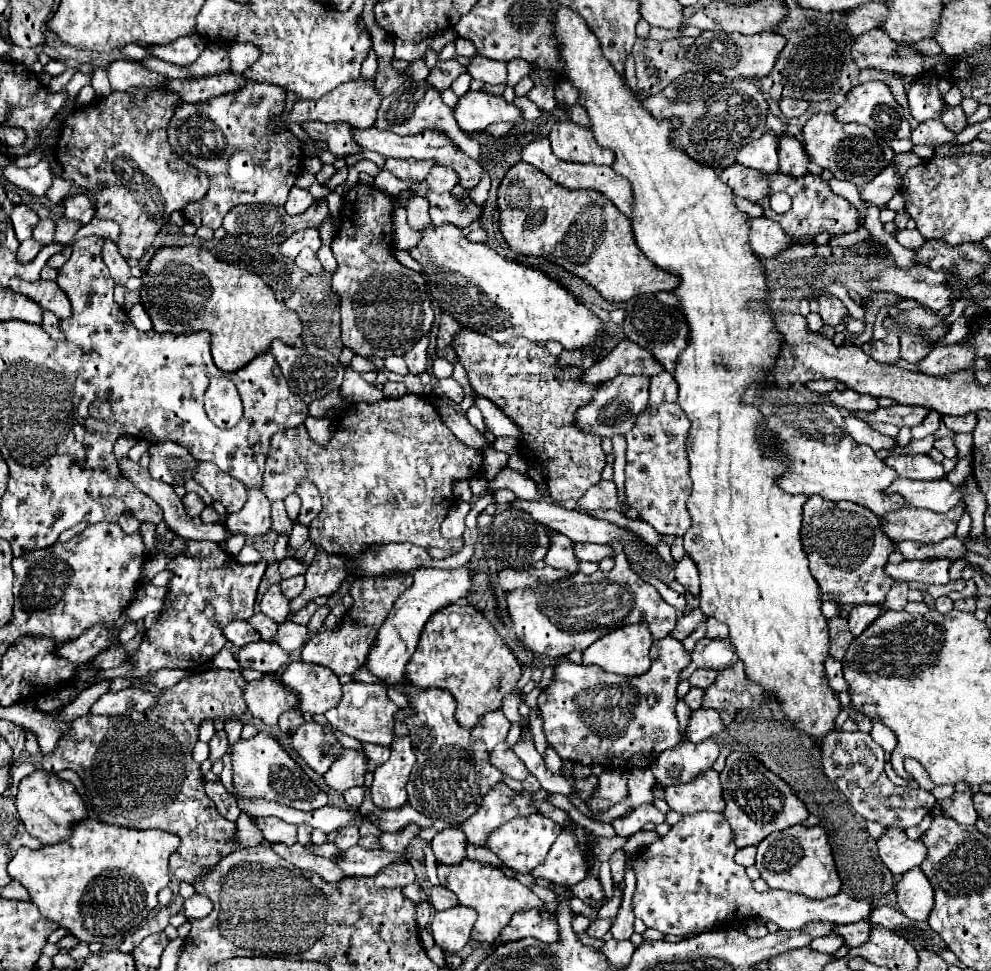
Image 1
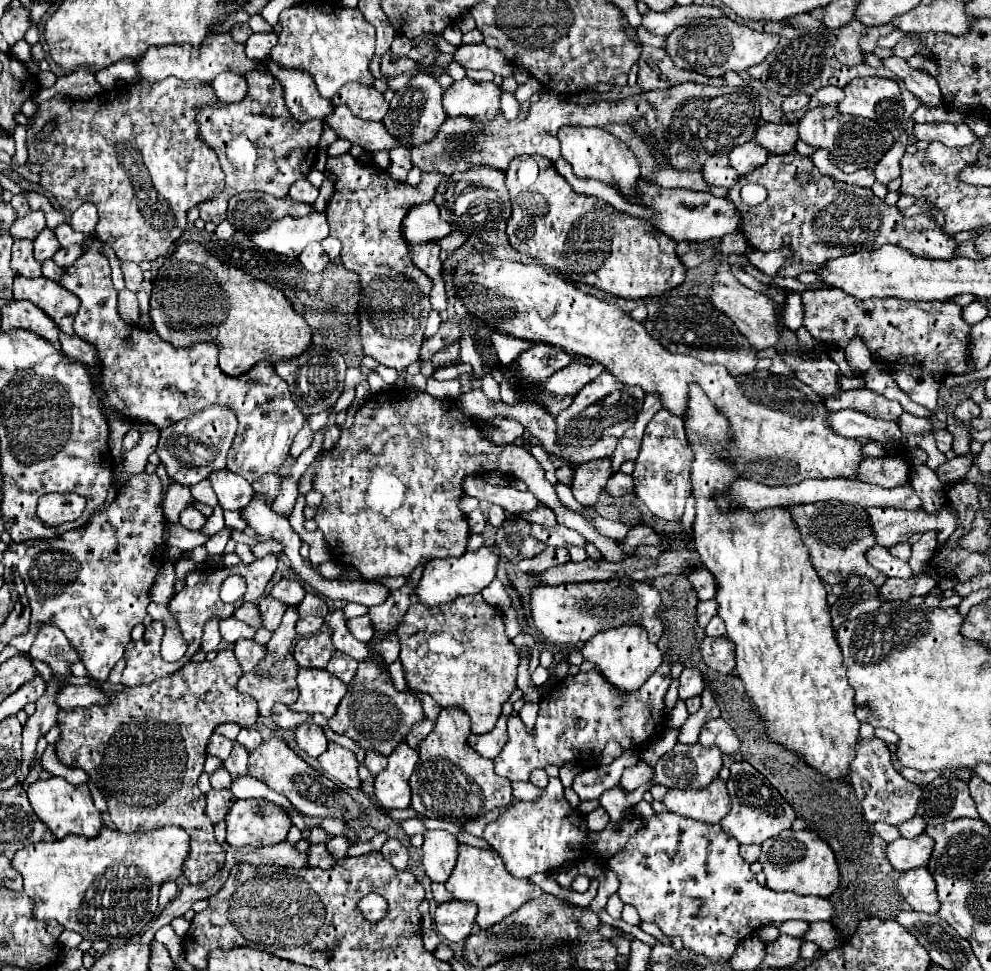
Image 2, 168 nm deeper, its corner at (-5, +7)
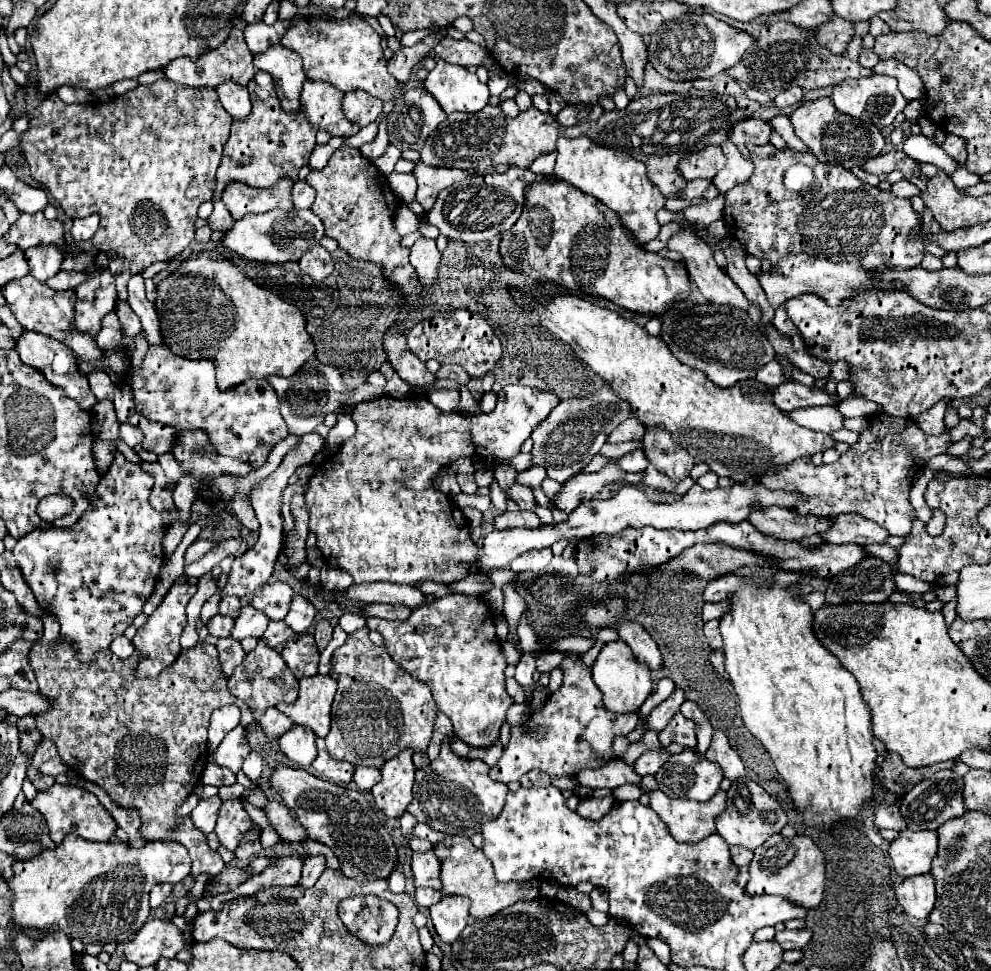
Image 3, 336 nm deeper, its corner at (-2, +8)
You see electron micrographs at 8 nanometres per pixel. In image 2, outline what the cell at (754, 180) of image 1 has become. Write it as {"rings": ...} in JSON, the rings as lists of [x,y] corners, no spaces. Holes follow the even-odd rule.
{"rings":[[[726,155],[708,157],[704,167],[702,167],[702,177],[710,185],[724,187],[724,189],[730,189],[738,181],[738,175],[734,173],[734,169],[730,169],[730,161]]]}

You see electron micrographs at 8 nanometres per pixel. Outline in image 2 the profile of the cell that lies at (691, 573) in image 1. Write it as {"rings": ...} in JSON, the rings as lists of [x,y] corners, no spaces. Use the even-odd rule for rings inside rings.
{"rings":[[[698,569],[698,573],[694,573],[694,577],[688,577],[688,581],[696,589],[700,601],[714,599],[714,595],[716,595],[716,581],[714,581],[714,575],[710,571]]]}

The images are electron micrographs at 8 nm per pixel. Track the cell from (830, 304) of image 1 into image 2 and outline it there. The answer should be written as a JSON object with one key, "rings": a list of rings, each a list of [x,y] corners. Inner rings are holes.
{"rings":[[[818,289],[804,291],[802,305],[802,325],[812,333],[812,337],[838,349],[846,349],[854,337],[860,337],[870,349],[874,361],[890,365],[890,373],[905,365],[922,365],[930,375],[940,373],[944,377],[974,371],[968,367],[970,325],[962,319],[962,307],[954,301],[854,301],[838,289]]]}

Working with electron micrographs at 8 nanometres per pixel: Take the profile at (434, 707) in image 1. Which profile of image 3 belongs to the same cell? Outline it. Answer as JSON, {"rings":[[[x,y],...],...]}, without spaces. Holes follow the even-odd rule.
{"rings":[[[453,736],[443,740],[439,756],[427,764],[427,768],[417,768],[413,800],[407,812],[435,830],[469,838],[475,832],[481,832],[485,822],[499,816],[509,788],[503,782],[491,780],[489,768],[481,760],[463,760],[461,756],[455,756],[455,752],[451,752],[451,740]]]}

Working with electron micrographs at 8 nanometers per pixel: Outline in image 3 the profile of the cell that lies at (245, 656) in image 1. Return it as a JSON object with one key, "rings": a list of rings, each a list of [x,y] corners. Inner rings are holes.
{"rings":[[[219,638],[215,646],[219,648],[219,660],[225,676],[231,676],[233,670],[245,660],[245,650],[241,648],[239,640],[231,640],[231,638]]]}

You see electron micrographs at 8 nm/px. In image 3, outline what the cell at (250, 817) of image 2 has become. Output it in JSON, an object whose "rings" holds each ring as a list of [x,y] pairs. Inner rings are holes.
{"rings":[[[235,798],[235,800],[225,800],[221,804],[219,810],[219,818],[217,818],[217,826],[215,832],[219,836],[219,842],[235,852],[241,844],[241,840],[247,836],[247,832],[255,828],[255,822],[251,820],[251,816],[247,814],[243,800]]]}

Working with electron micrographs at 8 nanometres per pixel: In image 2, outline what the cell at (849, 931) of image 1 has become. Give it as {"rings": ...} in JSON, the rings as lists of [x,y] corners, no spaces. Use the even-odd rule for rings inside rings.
{"rings":[[[818,921],[818,923],[810,925],[810,929],[802,937],[802,941],[816,943],[820,947],[820,951],[824,951],[824,953],[840,945],[840,941],[838,941],[838,937],[834,937],[834,929],[830,929],[828,921]]]}

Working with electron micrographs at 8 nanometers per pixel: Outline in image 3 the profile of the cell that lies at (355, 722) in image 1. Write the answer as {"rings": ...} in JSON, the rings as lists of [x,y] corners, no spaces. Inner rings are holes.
{"rings":[[[367,626],[349,634],[347,642],[341,648],[337,648],[337,652],[333,656],[333,672],[331,674],[339,674],[337,676],[339,688],[337,688],[337,694],[335,694],[335,700],[331,706],[331,730],[325,738],[327,750],[333,758],[345,760],[353,766],[365,764],[365,766],[381,768],[385,760],[389,760],[391,756],[397,756],[405,748],[427,750],[427,744],[429,744],[429,738],[433,732],[433,720],[437,714],[433,696],[423,682],[415,680],[409,672],[399,668],[391,660],[391,656],[387,654],[385,648],[379,648],[369,640]]]}

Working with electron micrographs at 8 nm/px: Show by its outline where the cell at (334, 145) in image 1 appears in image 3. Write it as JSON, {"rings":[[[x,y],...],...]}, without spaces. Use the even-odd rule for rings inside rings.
{"rings":[[[275,44],[269,50],[255,54],[253,64],[255,68],[273,76],[281,108],[285,112],[301,112],[299,96],[301,96],[307,76],[303,72],[299,56],[291,52],[289,48]]]}

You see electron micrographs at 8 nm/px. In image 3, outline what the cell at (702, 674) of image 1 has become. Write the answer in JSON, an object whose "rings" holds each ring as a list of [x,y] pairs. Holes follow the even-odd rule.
{"rings":[[[675,686],[673,694],[671,694],[667,700],[663,700],[657,708],[653,708],[653,712],[649,714],[649,728],[661,732],[661,730],[671,722],[671,718],[679,712],[679,706],[681,706],[683,702],[685,702],[683,690],[681,690],[679,686]]]}

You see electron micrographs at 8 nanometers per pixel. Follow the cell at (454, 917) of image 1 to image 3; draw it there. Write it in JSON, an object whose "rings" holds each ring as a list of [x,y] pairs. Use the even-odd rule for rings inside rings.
{"rings":[[[443,896],[439,904],[431,906],[431,920],[439,938],[453,944],[469,920],[471,902],[463,896]]]}

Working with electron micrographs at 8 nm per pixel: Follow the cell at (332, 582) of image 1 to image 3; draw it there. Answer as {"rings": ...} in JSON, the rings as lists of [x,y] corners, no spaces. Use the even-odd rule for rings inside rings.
{"rings":[[[261,638],[257,642],[255,650],[245,656],[243,664],[239,668],[235,668],[233,676],[229,678],[229,692],[233,696],[239,696],[241,700],[245,700],[249,704],[249,708],[253,710],[255,720],[259,720],[261,714],[267,708],[277,706],[279,702],[295,702],[297,700],[297,690],[299,690],[297,678],[287,668],[287,664],[279,656],[279,652],[265,642],[265,638]]]}

